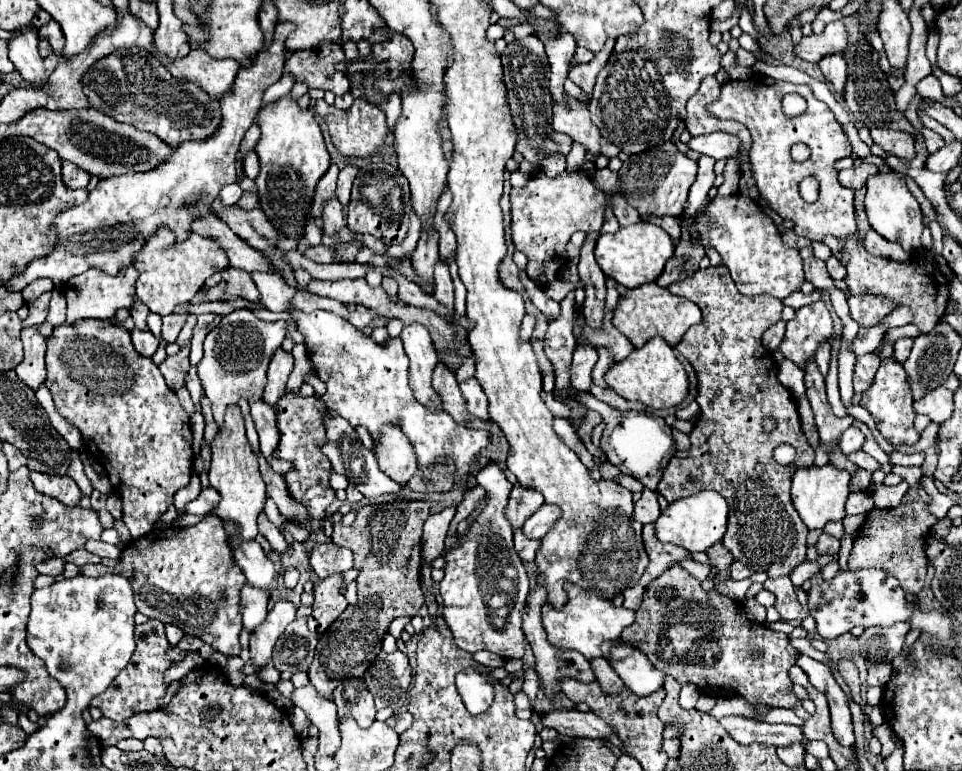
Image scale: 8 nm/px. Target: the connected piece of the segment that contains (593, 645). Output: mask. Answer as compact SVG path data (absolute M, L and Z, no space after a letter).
M565 583L567 603L561 609L555 609L551 603L545 603L541 609L541 621L549 635L549 643L561 649L573 649L583 653L587 659L601 657L603 641L617 641L621 631L635 621L635 613L625 607L615 607L611 601L605 601L597 595L583 591L579 585Z

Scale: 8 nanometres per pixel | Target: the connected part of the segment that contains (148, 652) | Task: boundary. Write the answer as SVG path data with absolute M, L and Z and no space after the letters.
M149 619L143 625L135 625L135 641L137 649L127 663L127 667L115 677L115 681L107 687L105 693L93 697L91 705L99 707L101 713L113 721L129 719L129 715L135 715L139 711L153 711L159 707L159 699L165 697L165 683L163 673L173 665L165 659L165 651L169 649L169 641L165 637L163 623L157 619Z

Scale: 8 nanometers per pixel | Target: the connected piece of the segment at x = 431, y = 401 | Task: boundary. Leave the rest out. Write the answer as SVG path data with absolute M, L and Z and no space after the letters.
M417 323L407 325L401 333L405 353L409 357L409 385L417 401L429 409L443 409L437 391L431 385L431 375L437 365L437 353L429 339L429 331Z

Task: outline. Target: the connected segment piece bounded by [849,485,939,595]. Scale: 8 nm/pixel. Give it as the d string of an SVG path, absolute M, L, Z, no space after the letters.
M921 485L909 487L903 501L893 509L871 509L867 513L867 519L855 537L851 555L849 555L849 569L861 569L861 567L877 567L887 571L889 575L897 577L901 587L913 595L917 595L923 587L925 573L927 573L927 557L925 557L925 541L931 533L931 527L939 521L929 513L929 501L931 497L925 493Z

